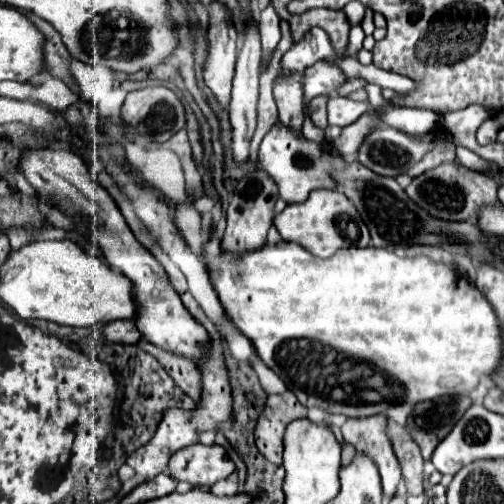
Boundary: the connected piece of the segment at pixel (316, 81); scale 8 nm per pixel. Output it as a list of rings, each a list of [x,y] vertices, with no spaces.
[[[319,61],[319,65],[311,65],[311,69],[307,69],[305,75],[305,109],[311,103],[311,99],[323,95],[323,93],[335,93],[335,89],[339,89],[339,85],[343,85],[343,81],[347,81],[347,77],[341,73],[341,69],[337,65],[327,65],[327,61]]]

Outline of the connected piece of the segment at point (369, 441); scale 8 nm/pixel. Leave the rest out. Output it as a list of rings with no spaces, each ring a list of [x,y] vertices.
[[[387,415],[347,419],[341,431],[345,441],[355,445],[357,451],[373,457],[383,479],[383,497],[385,501],[389,501],[389,497],[397,491],[397,483],[401,479],[401,465],[393,453],[391,439],[387,435]]]

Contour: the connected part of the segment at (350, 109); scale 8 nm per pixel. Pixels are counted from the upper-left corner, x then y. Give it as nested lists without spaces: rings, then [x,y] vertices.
[[[335,97],[329,99],[327,111],[329,111],[329,125],[351,125],[355,123],[365,111],[369,109],[369,103],[359,103],[359,101],[351,101],[347,97]]]

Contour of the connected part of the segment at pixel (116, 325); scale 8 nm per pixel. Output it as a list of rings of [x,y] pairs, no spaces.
[[[111,321],[103,327],[103,337],[111,343],[137,343],[141,339],[139,329],[133,321]]]

